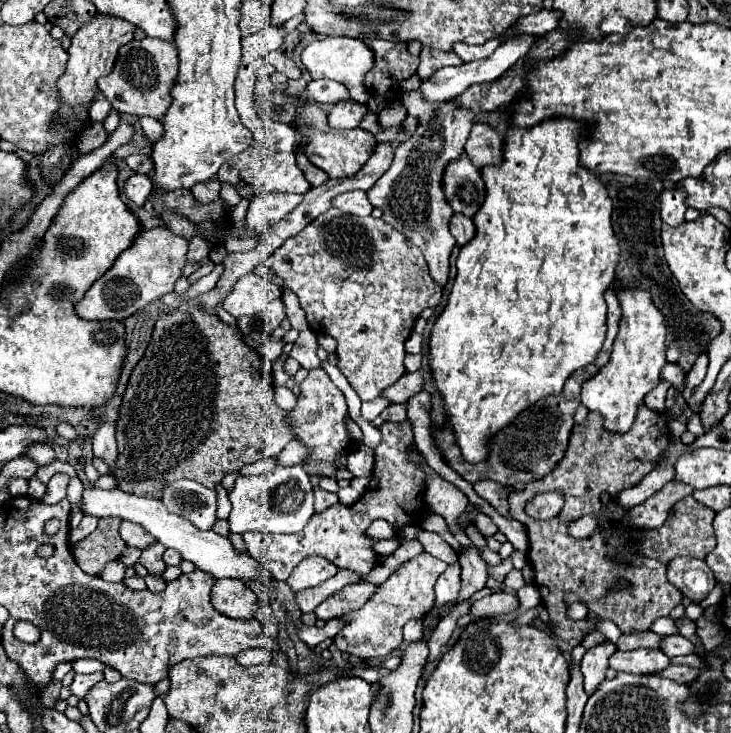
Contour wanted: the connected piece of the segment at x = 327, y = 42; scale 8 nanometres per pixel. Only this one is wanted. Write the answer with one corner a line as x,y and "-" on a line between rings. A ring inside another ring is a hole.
329,36
323,40
317,40
313,44
309,44
303,54
301,54
301,62
305,64
305,68
309,70
311,78
329,78
329,80
337,80
341,84
347,86
347,90
351,92
353,100
367,104
369,102
369,90
365,88
365,74
375,66
375,54
367,44
361,44
361,40
353,40
353,38
339,38
339,36

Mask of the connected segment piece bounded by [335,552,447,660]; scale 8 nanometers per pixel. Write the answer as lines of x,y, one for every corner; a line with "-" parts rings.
427,552
403,562
383,584
377,586
375,594
367,600
363,608
341,616
345,618
347,624
335,636
337,650
347,652
351,656
367,658
367,660
377,660
397,650
403,642
403,626
409,620
425,618
433,610
433,604
435,604
433,586
445,570
447,570
447,564

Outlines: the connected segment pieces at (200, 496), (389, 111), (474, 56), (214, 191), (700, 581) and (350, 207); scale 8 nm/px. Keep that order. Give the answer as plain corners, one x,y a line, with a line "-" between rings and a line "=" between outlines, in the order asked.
175,480
163,494
161,502
165,508
181,518
191,520
199,530
211,530
215,524
217,494
215,490
195,482
195,480
=
387,104
381,112
379,112
379,126
381,128
391,128
395,124
399,124
403,118
407,116
407,110
403,104
=
499,34
497,38
485,42
483,46
467,46
467,44
455,44
455,54
463,60
463,62
471,62
471,60
483,60
489,58
493,54
493,50
505,40
505,34
=
217,178
205,182
205,184
197,184
193,190
193,196
197,202
201,204
209,204
209,202
215,202
219,200
219,192
221,192
221,182
=
675,558
669,562
667,578
671,584
675,584
685,596
689,596
693,602
701,602
707,598
707,594
715,588
715,576
707,568
703,560
695,558
=
351,190
335,196
333,206
345,214
357,214
357,216
369,216
373,210
373,206
367,200
367,194
361,190

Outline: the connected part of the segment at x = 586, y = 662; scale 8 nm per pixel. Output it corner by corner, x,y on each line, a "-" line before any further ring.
605,640
603,644
597,644
593,648
589,648
583,656
583,662
581,662
581,672
583,672
583,686
585,686
585,692
591,694
603,680
605,680
605,670
609,668
609,656
617,650
617,646
609,640

